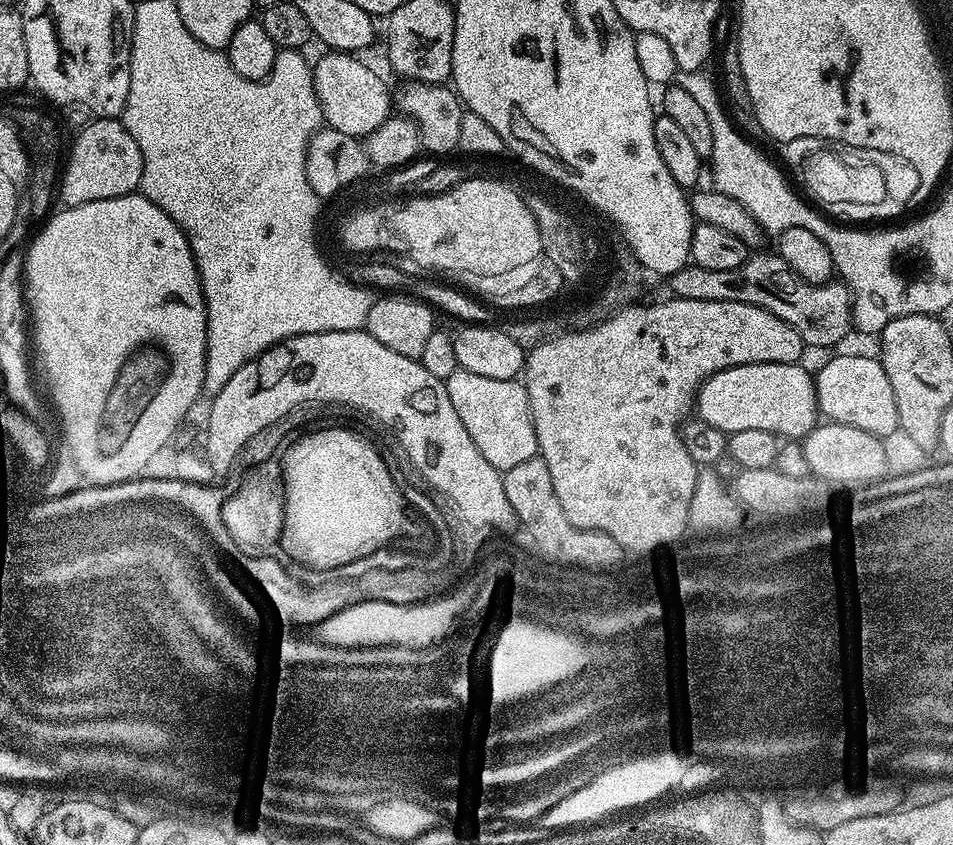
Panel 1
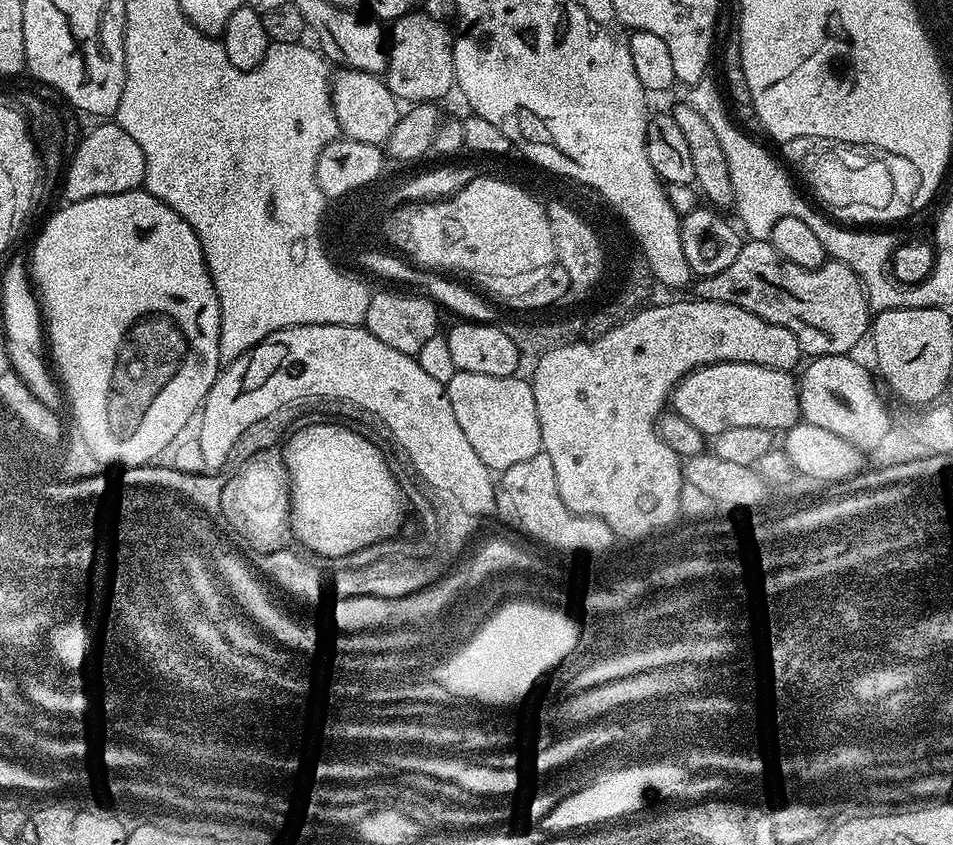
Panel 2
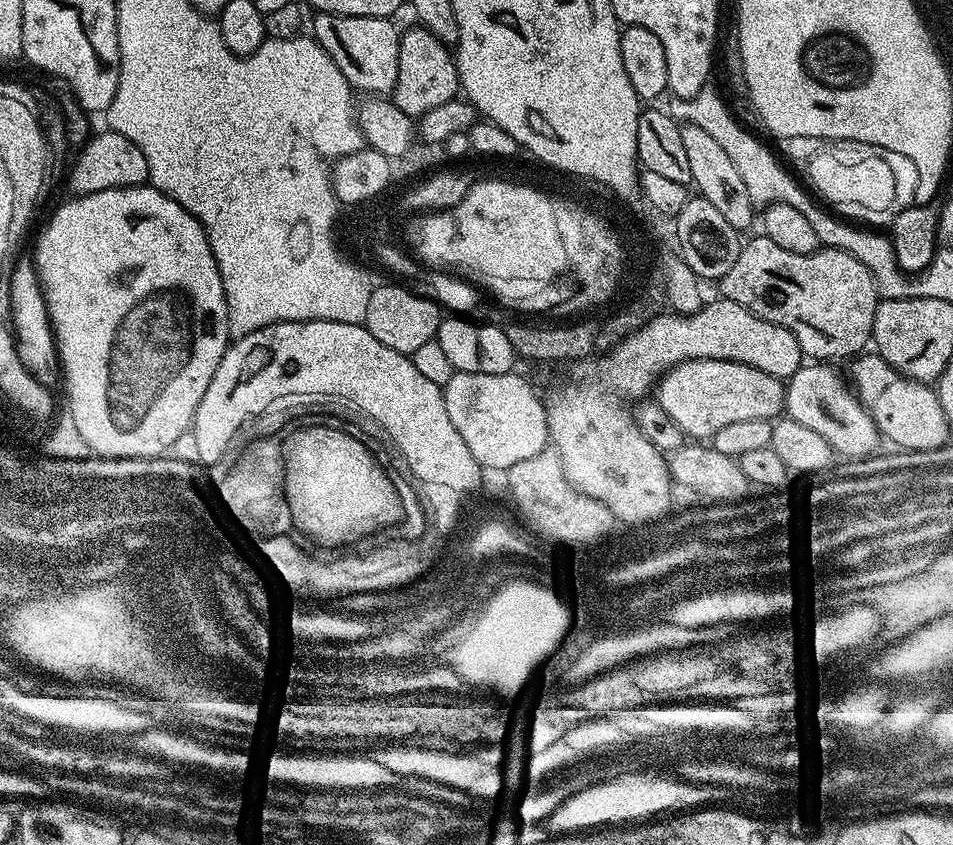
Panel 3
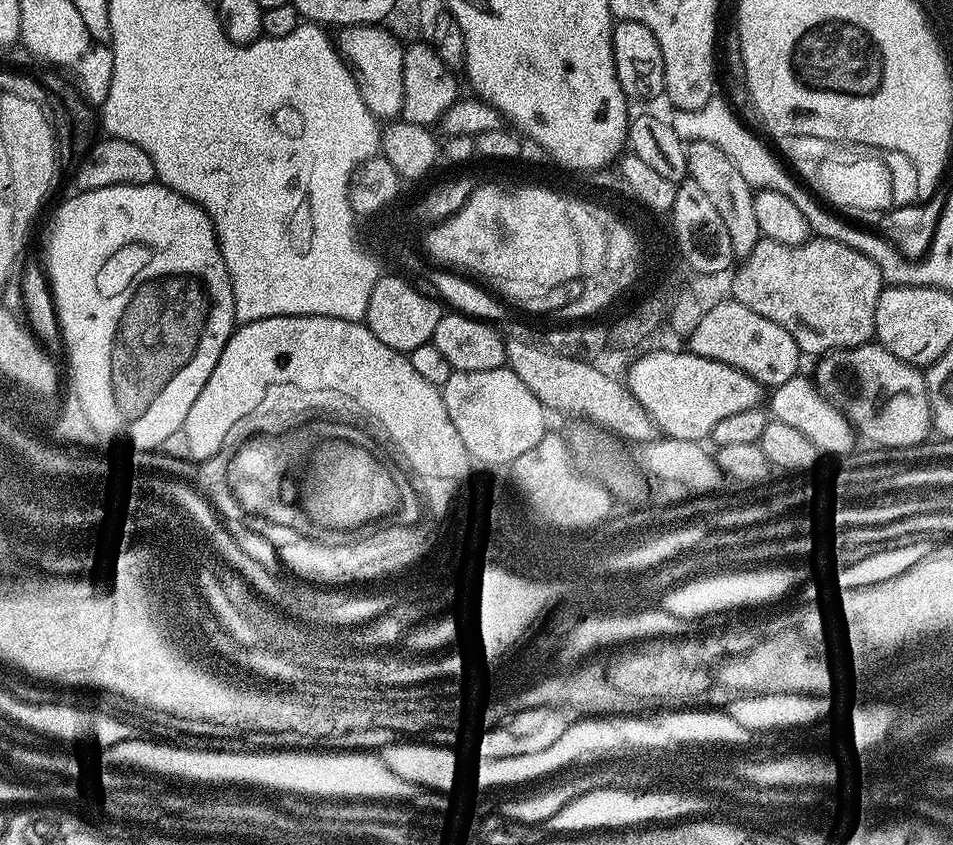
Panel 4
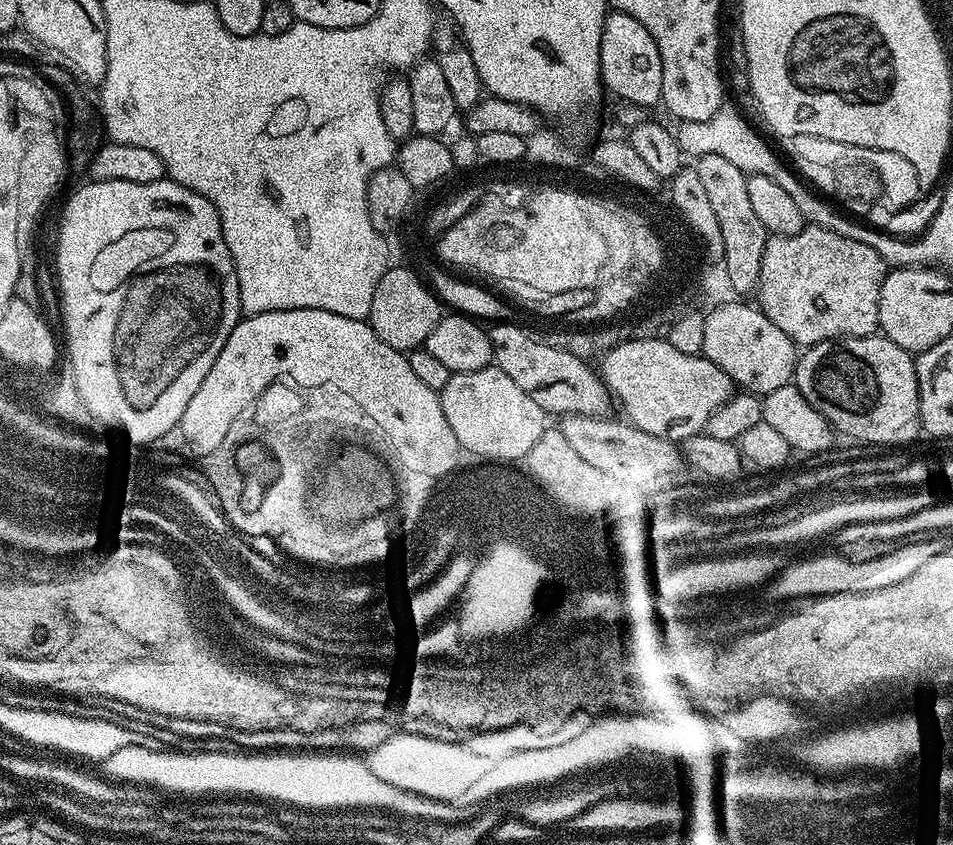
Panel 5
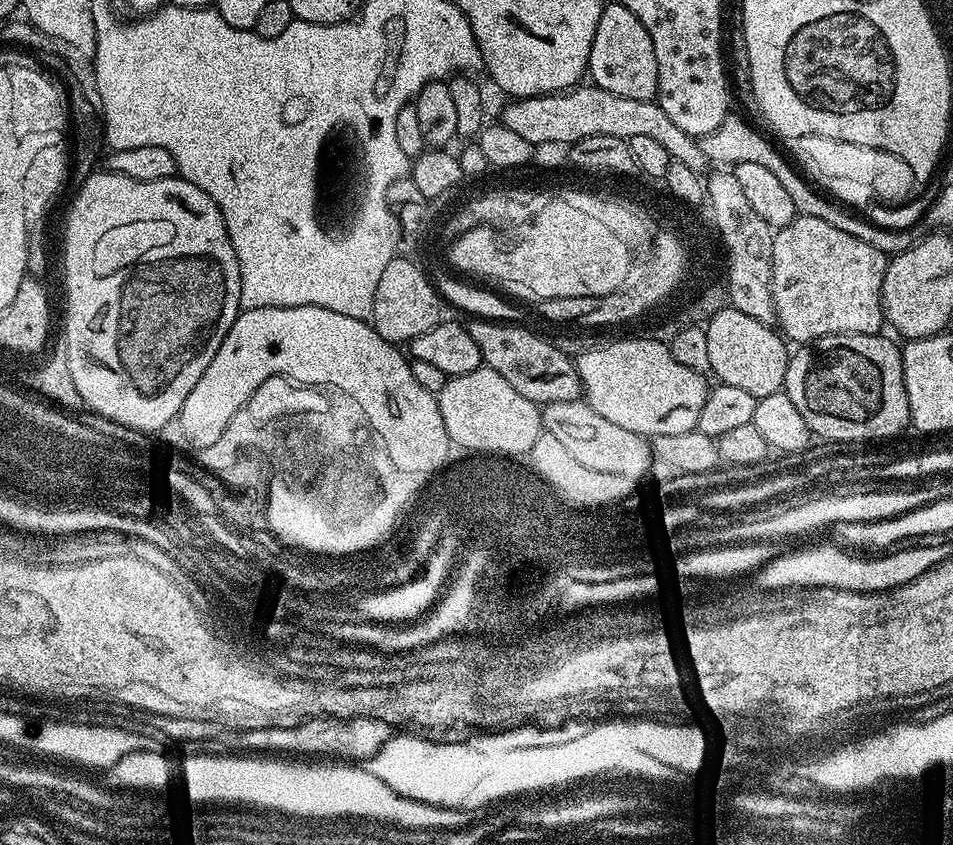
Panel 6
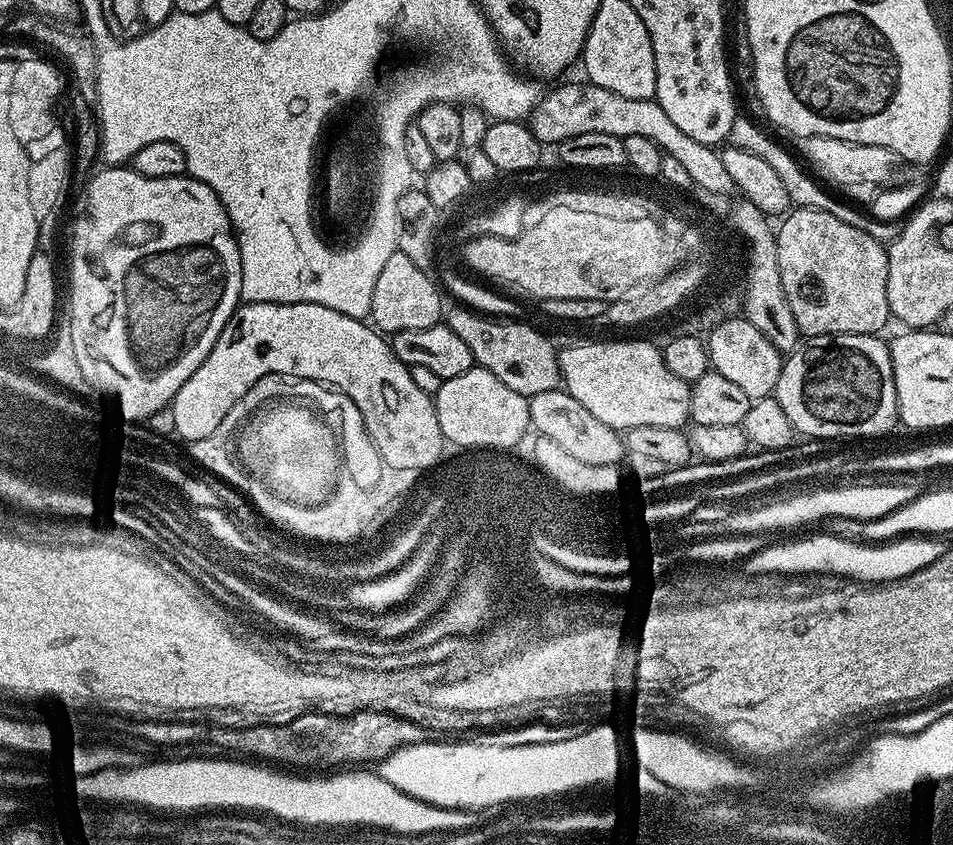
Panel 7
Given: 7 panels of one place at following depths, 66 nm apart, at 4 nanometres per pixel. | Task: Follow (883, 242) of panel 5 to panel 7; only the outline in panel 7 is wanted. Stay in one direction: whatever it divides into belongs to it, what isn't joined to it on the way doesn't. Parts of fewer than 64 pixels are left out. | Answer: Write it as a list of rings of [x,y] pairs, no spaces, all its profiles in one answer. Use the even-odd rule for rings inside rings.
[[[737,115],[734,126],[728,135],[731,147],[750,150],[750,154],[758,154],[758,158],[762,158],[766,161],[766,163],[768,163],[768,165],[771,166],[771,168],[782,178],[782,182],[786,186],[786,194],[790,194],[793,205],[802,208],[821,208],[822,210],[826,210],[830,214],[834,214],[834,218],[839,218],[842,222],[850,222],[850,226],[858,226],[858,230],[866,230],[866,234],[870,234],[870,238],[874,238],[875,240],[881,242],[891,242],[895,240],[898,231],[895,223],[887,220],[877,220],[875,215],[872,214],[868,214],[868,217],[866,217],[865,220],[860,216],[856,216],[858,208],[855,203],[849,202],[847,199],[833,194],[827,187],[817,183],[807,171],[804,173],[803,170],[800,169],[801,161],[797,159],[787,147],[784,149],[782,145],[775,144],[775,142],[772,141],[771,138],[768,137],[756,124],[759,123],[757,123],[755,119],[749,118],[747,115]]]

